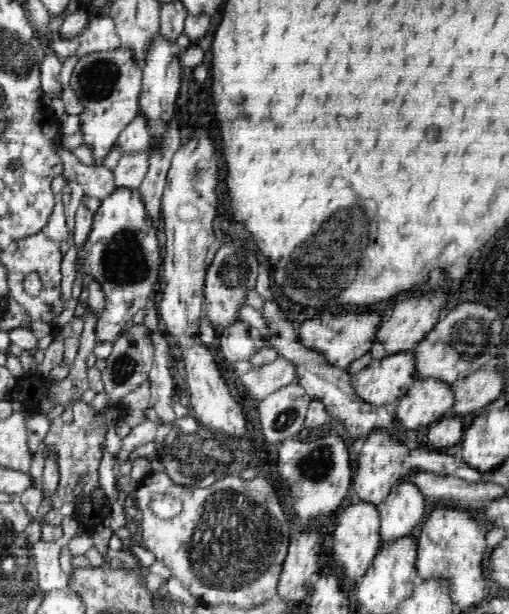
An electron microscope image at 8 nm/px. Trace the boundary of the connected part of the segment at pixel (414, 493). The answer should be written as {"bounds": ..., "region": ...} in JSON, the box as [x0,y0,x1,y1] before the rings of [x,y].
{"bounds":[377,479,426,546],"region":[[[403,479],[395,483],[386,500],[377,506],[382,543],[388,546],[410,537],[422,523],[424,508],[426,501],[420,489]]]}

